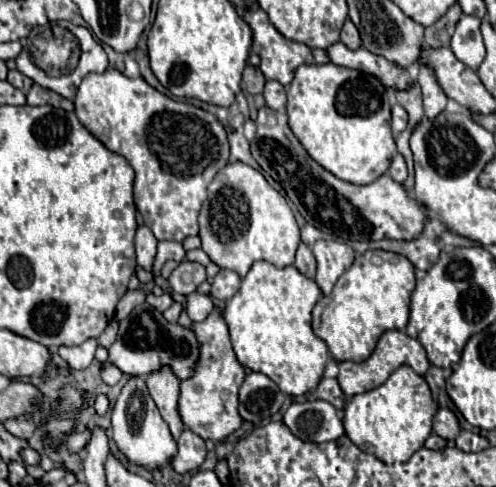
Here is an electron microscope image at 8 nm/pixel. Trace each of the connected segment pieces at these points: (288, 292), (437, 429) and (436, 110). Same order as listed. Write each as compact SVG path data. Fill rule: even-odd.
M261 260L251 266L239 292L225 306L225 322L237 360L253 372L269 376L289 396L313 392L323 376L323 354L325 364L329 358L327 344L311 328L311 310L319 296L317 282L303 276L295 266L275 268Z
M439 408L433 418L433 432L445 440L455 440L459 436L459 422L455 414L447 408Z
M421 66L421 72L419 72L417 82L421 84L421 90L423 90L425 114L427 114L427 118L433 120L433 118L437 118L437 116L445 110L447 96L445 96L445 92L439 88L433 72L431 72L427 66Z

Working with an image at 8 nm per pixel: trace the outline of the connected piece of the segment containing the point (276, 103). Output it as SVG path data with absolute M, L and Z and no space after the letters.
M277 80L265 82L263 96L265 96L265 102L267 102L269 108L273 108L273 110L285 108L285 102L287 102L287 90L285 90L285 86L283 86L281 82L277 82Z

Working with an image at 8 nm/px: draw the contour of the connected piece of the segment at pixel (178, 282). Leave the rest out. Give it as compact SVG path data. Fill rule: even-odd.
M181 262L175 272L171 272L169 276L169 284L171 288L177 292L177 294L191 294L197 290L197 286L201 282L205 282L207 274L205 274L205 268L201 264L195 264L195 262Z

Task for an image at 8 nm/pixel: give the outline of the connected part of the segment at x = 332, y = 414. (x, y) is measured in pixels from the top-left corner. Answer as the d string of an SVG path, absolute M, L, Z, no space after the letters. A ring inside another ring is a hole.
M325 400L291 404L283 416L283 422L305 442L329 442L345 434L339 412Z

